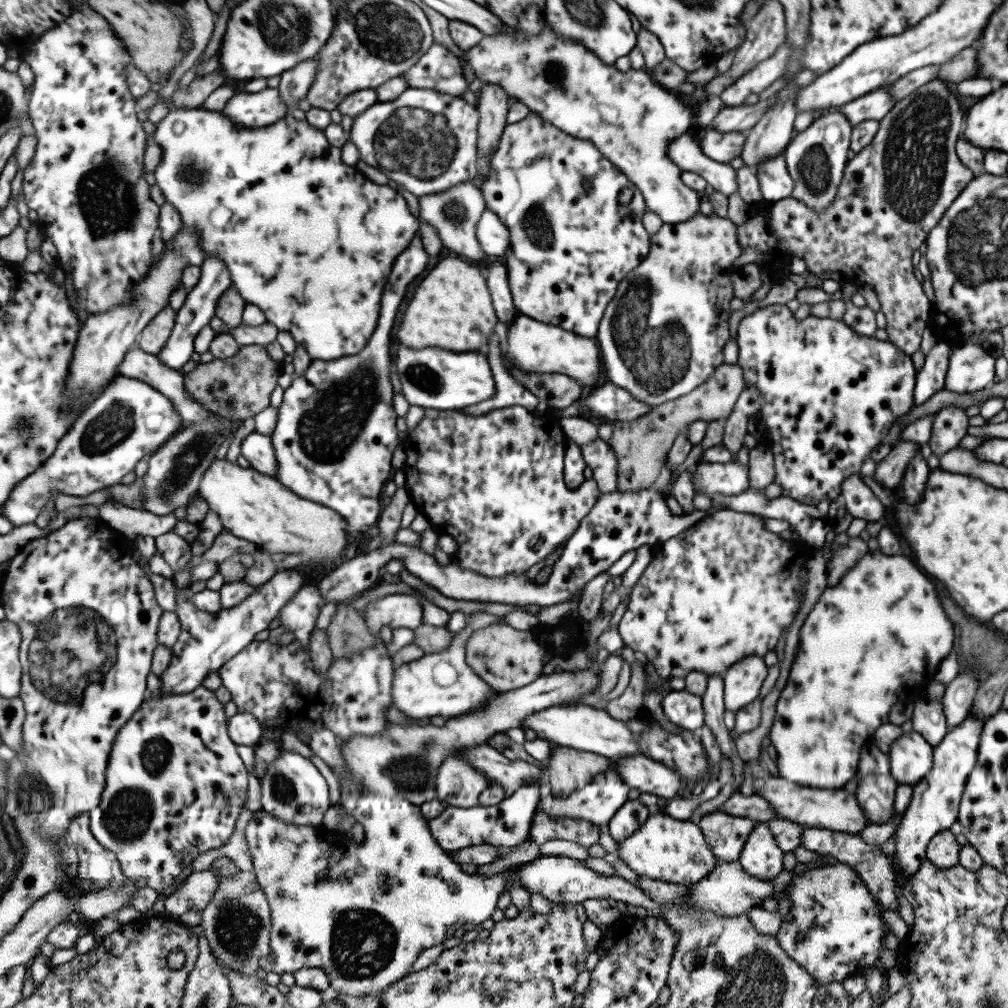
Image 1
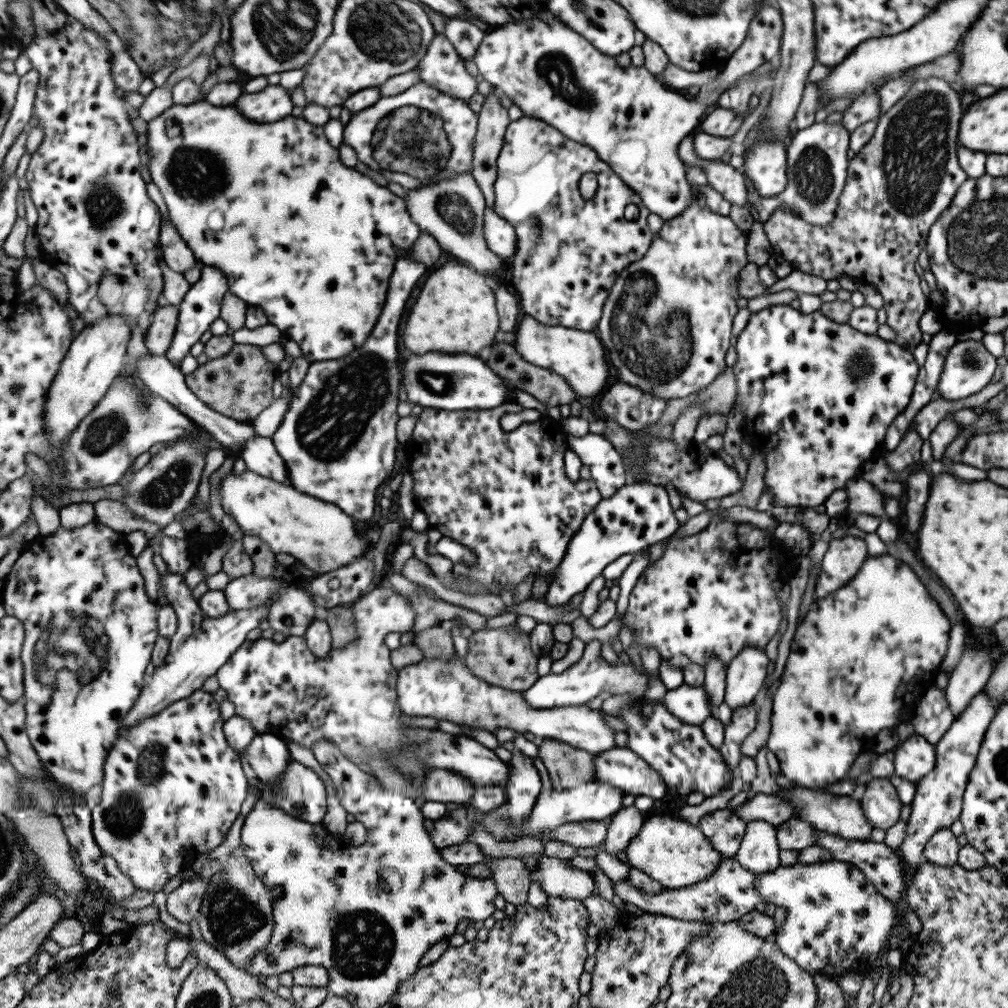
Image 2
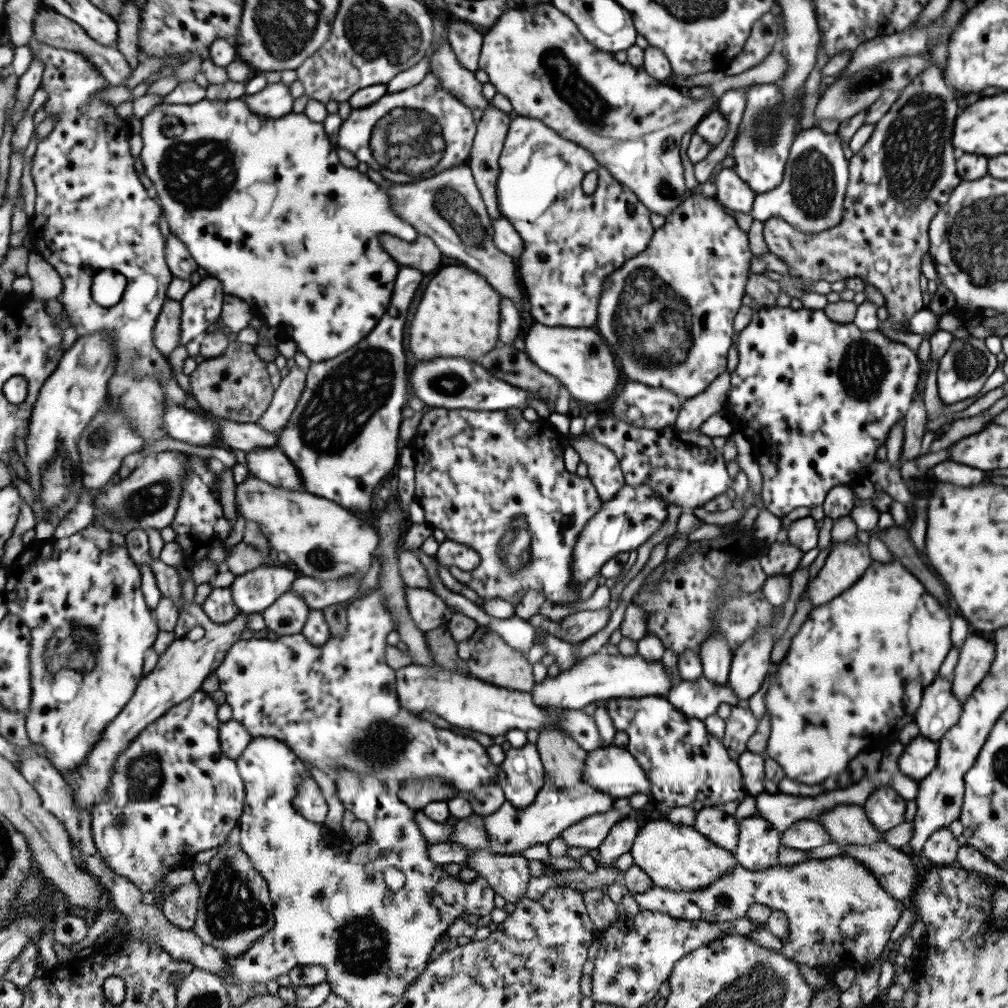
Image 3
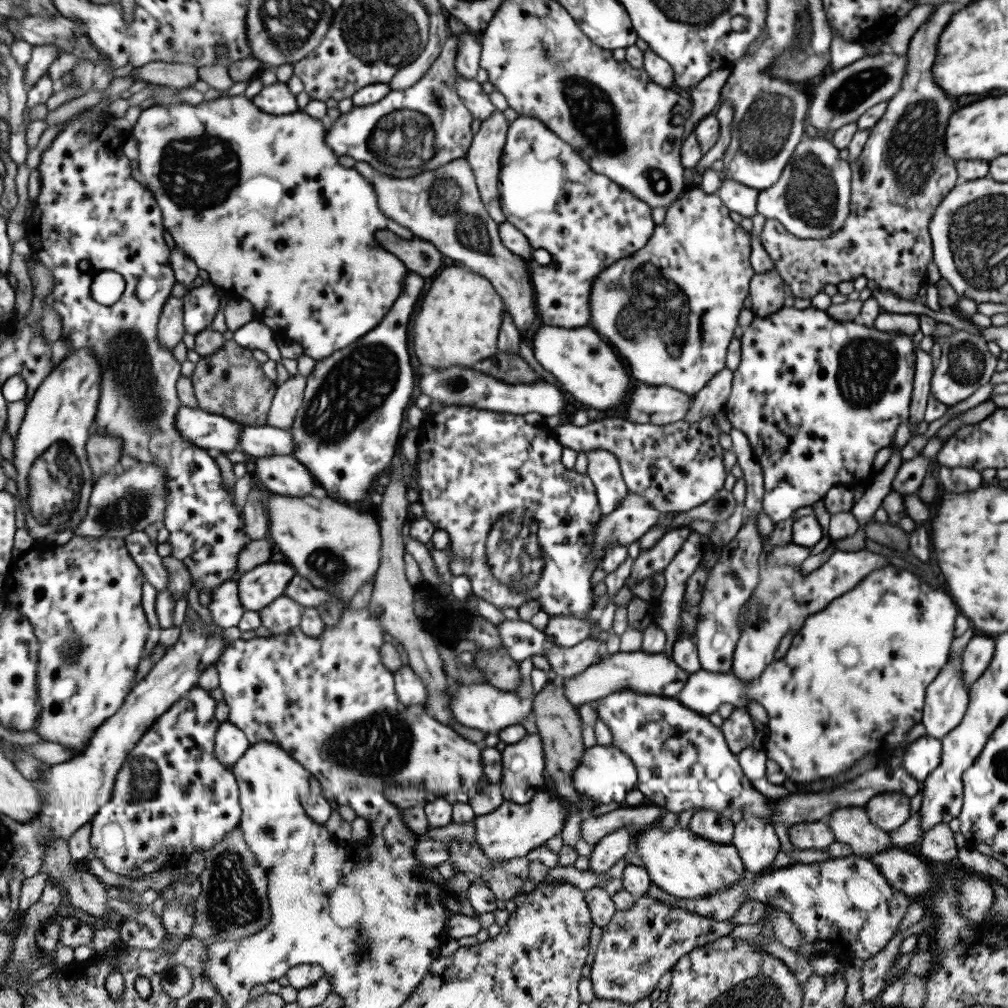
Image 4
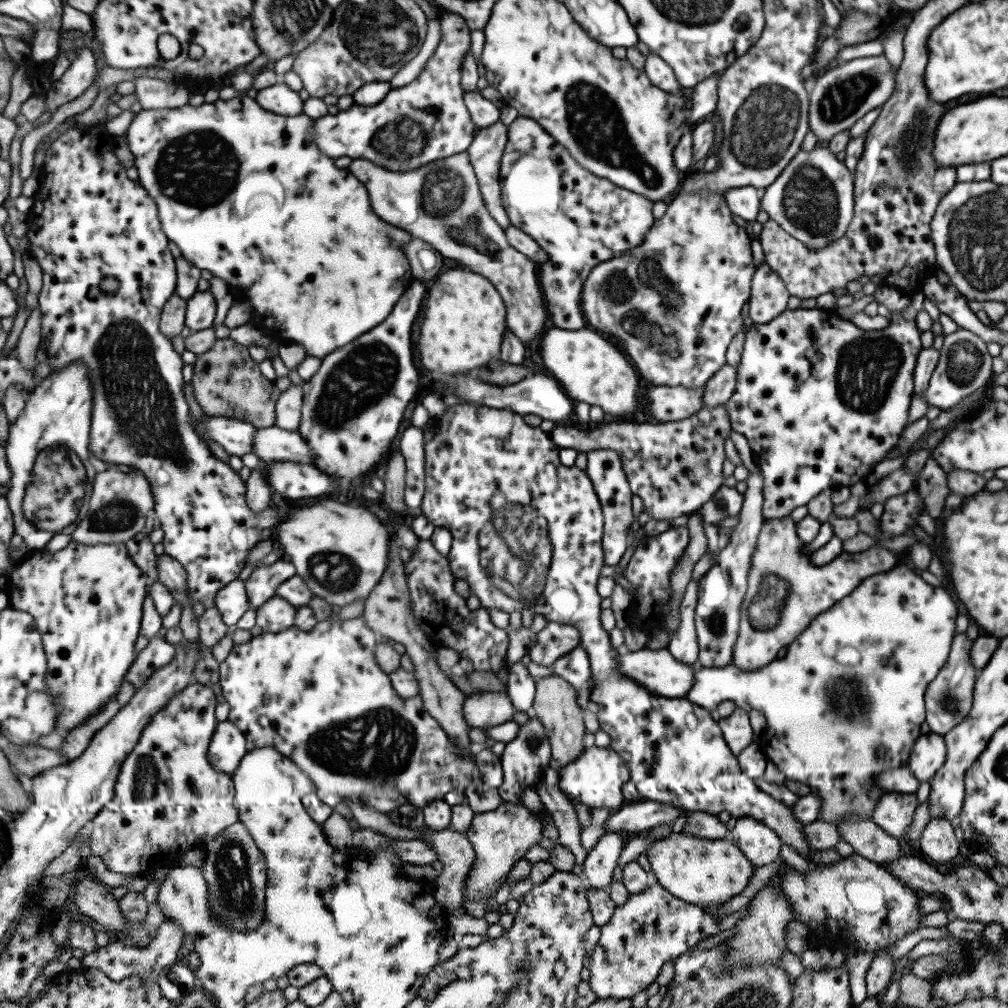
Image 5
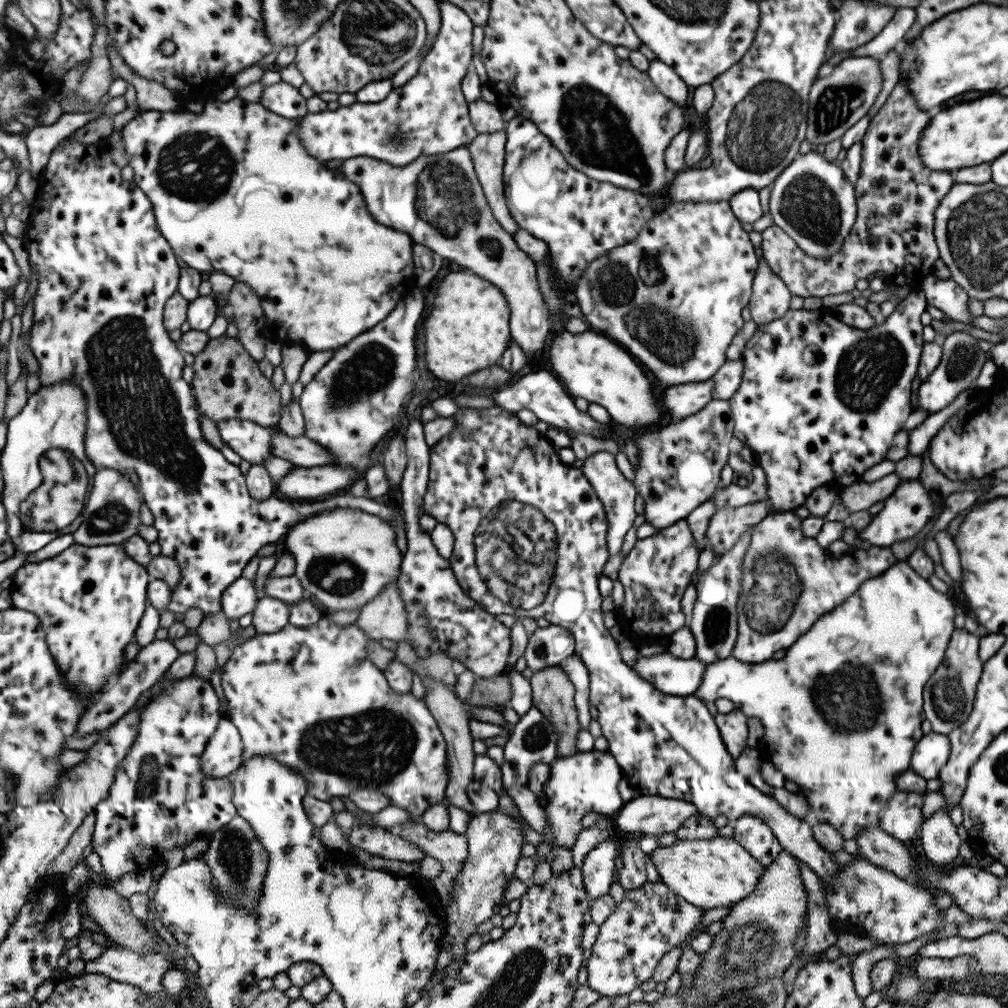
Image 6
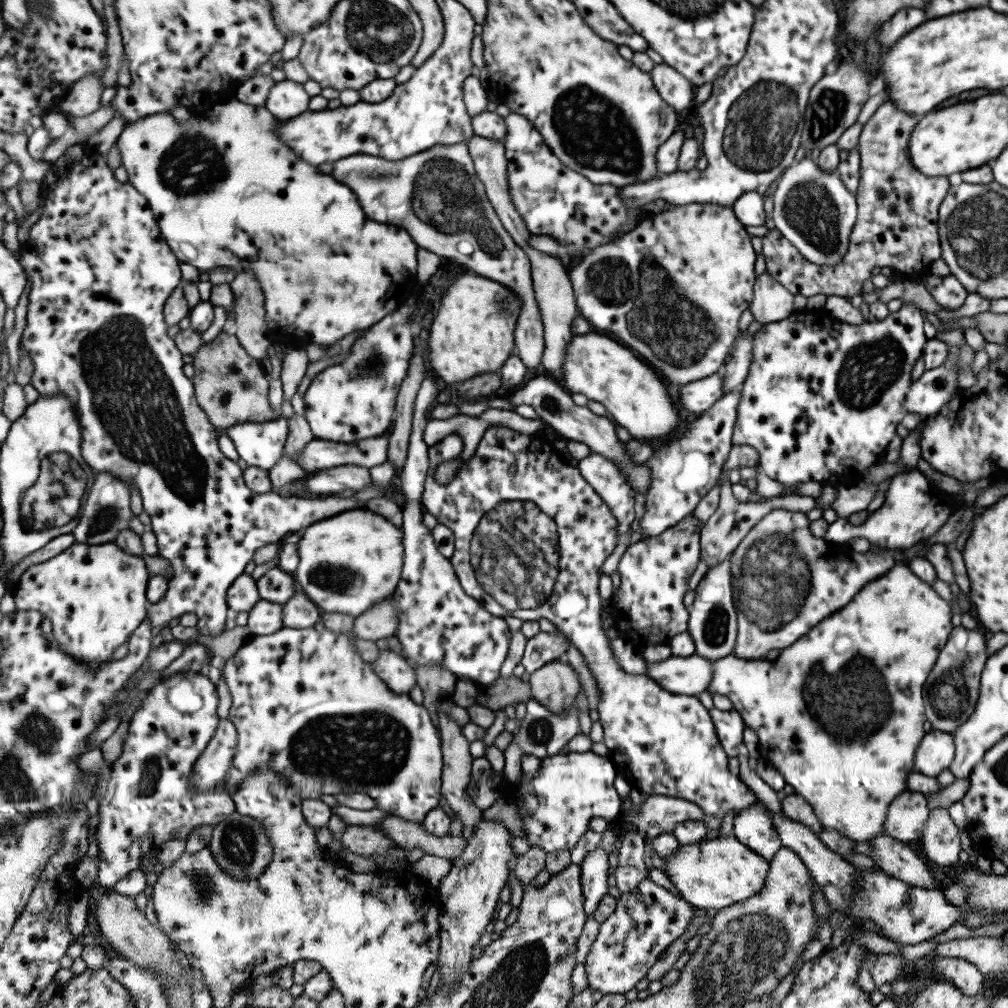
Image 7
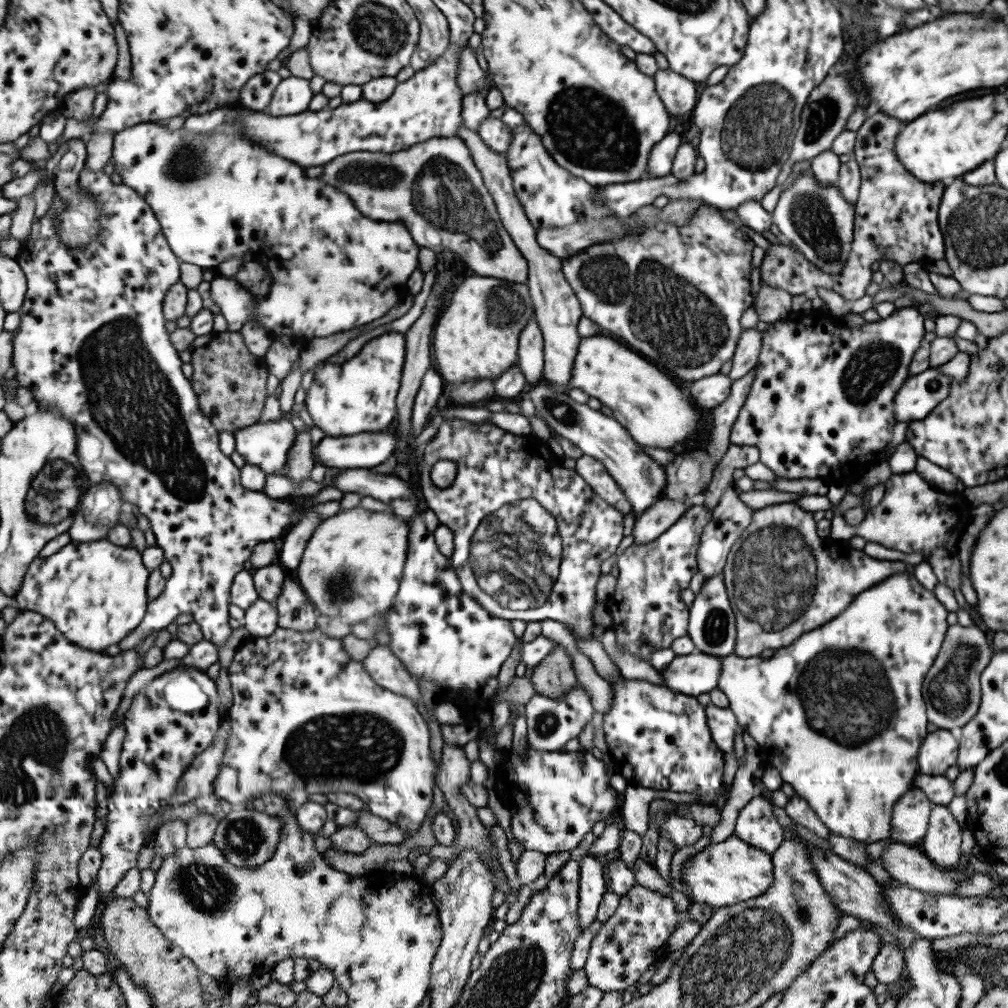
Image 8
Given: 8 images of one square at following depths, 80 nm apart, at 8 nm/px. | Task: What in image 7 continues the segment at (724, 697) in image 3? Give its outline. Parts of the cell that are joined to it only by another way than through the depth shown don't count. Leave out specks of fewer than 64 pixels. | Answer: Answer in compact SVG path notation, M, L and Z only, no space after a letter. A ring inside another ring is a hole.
M897 562L883 576L865 584L853 596L847 606L843 605L843 608L840 608L833 616L827 616L821 621L821 624L818 622L811 630L808 630L803 636L795 640L794 643L791 643L787 648L782 648L775 659L771 661L766 658L745 660L731 654L715 660L712 664L711 682L706 691L710 695L721 694L721 696L725 696L725 698L730 700L732 708L739 713L744 726L756 732L761 763L768 764L783 776L785 783L793 787L794 795L801 796L811 806L817 822L821 824L823 829L837 832L853 842L871 840L878 835L884 835L883 822L885 821L887 807L898 794L905 791L907 775L913 772L914 752L925 733L924 722L926 721L926 716L924 715L922 699L923 683L927 675L930 674L931 668L934 667L933 664L937 655L949 636L949 631L952 627L951 616L948 602L941 600L939 595L931 588L931 585L919 580L919 577L911 572L907 562ZM813 722L817 722L817 724L813 724ZM883 722L885 722L887 730L877 730L877 726L881 728ZM831 736L835 740L839 740L841 744L847 744L847 746L841 746ZM853 738L861 738L863 744L861 742L849 744Z

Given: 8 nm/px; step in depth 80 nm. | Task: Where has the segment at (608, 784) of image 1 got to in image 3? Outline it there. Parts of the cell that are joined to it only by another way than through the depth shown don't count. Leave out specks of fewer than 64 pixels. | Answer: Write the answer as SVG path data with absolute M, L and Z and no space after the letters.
M543 775L543 785L536 793L535 800L527 808L513 808L507 801L497 811L483 817L483 827L487 833L488 851L492 855L519 855L522 850L535 844L547 843L559 837L565 828L587 818L613 810L615 799L581 782L573 787L557 788L553 780Z

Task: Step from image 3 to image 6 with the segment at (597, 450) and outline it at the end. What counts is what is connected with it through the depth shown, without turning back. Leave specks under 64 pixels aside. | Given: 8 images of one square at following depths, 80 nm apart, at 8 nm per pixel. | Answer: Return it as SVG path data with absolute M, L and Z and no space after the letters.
M596 451L583 459L582 466L580 467L583 476L594 490L596 497L601 501L604 511L606 512L607 519L607 556L613 557L617 555L623 542L625 532L632 526L633 519L636 514L633 511L633 498L636 495L634 484L625 479L621 472L615 466L614 455L607 451Z

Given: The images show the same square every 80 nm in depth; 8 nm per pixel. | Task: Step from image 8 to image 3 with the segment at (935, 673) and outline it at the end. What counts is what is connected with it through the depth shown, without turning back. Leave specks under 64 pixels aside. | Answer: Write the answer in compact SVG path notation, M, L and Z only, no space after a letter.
M935 677L923 689L920 705L914 712L913 722L918 726L918 734L933 742L939 742L961 714L962 704L952 693L951 685L946 678Z

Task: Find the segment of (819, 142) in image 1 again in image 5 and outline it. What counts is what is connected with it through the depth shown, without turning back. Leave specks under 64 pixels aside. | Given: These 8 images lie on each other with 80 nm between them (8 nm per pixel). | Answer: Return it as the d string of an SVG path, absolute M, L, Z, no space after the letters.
M820 144L810 151L797 151L760 198L760 210L810 248L823 248L843 236L854 213L852 173L834 155Z

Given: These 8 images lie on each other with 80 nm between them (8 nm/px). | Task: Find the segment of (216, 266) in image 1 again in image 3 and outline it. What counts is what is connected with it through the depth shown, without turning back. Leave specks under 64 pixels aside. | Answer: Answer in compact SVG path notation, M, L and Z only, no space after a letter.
M207 275L199 284L194 286L180 302L181 308L183 308L183 315L181 318L182 335L179 346L185 346L191 341L199 340L209 330L209 326L213 326L215 322L221 319L225 296L226 290L223 289L223 281L213 277L213 275Z

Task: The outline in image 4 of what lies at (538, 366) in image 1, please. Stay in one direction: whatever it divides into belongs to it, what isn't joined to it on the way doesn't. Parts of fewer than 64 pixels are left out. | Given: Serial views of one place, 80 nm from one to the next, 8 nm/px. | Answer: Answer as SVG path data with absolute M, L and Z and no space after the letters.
M541 325L533 334L531 352L535 360L561 382L570 401L575 405L596 409L600 413L607 408L625 405L634 381L620 361L612 345L601 338L591 326L577 328L557 328Z

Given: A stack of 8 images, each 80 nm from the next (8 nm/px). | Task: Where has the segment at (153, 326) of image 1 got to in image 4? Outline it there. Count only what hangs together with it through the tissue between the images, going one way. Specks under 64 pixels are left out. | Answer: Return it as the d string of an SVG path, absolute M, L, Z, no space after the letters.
M172 297L167 302L158 322L159 344L163 344L172 350L179 342L182 342L185 332L187 329L184 326L183 299Z

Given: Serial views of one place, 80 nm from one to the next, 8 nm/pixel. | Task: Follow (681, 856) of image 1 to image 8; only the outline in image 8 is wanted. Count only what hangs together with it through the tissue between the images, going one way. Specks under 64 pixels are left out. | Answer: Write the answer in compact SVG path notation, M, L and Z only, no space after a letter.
M732 835L721 843L709 843L701 851L687 857L679 880L686 885L684 894L687 894L690 904L699 902L715 910L761 897L772 885L772 868L770 854Z

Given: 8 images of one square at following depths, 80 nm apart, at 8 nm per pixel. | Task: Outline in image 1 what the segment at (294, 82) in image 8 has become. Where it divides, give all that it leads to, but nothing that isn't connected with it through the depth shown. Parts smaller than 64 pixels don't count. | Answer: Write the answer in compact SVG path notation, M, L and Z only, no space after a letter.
M269 88L258 93L239 91L223 112L240 127L261 128L279 122L290 112L284 105L278 88Z

